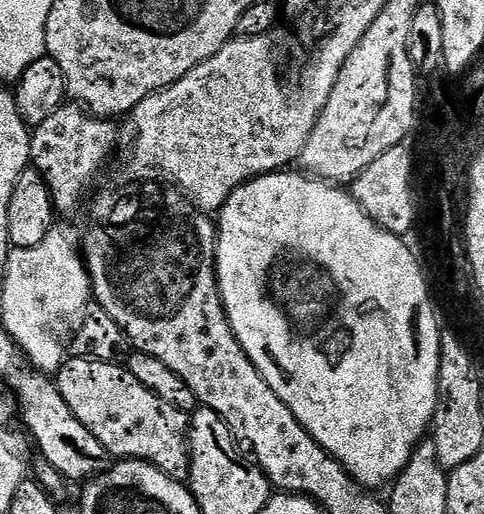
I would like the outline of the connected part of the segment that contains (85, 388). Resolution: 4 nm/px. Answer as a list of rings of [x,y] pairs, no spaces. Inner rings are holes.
[[[69,358],[62,363],[55,373],[57,389],[63,394],[63,402],[71,406],[71,414],[95,438],[99,438],[101,445],[109,452],[110,457],[126,460],[146,460],[151,462],[163,474],[182,482],[189,478],[189,421],[190,417],[175,406],[163,402],[143,382],[135,379],[135,374],[129,372],[128,367],[121,364],[108,364],[102,360],[86,360],[84,358]]]

